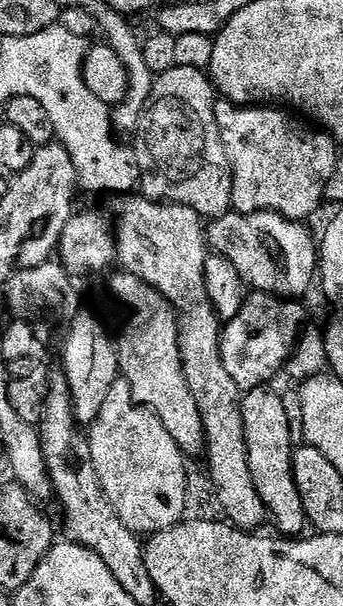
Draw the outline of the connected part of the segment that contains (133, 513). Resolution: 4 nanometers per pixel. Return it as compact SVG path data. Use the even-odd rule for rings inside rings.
M123 380L113 383L89 434L89 458L112 513L138 536L152 536L185 518L186 455L156 414L135 401Z

